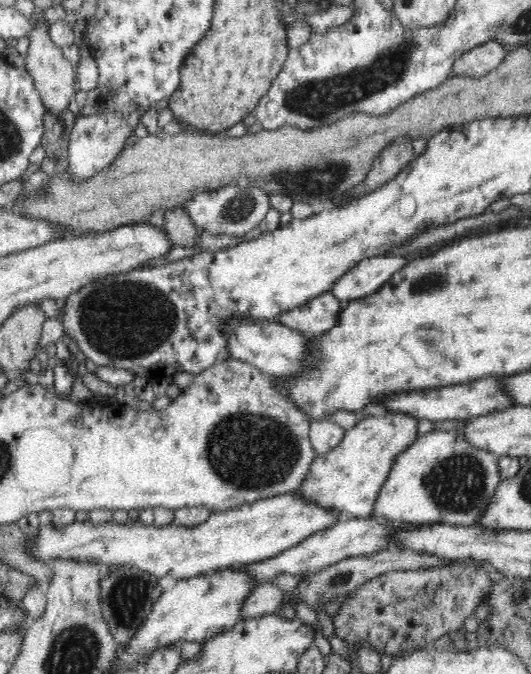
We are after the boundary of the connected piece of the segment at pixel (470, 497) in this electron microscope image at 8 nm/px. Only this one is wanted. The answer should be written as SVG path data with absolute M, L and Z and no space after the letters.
M439 427L433 432L419 436L410 446L396 454L389 474L381 484L376 502L373 504L373 515L394 524L446 523L474 526L476 518L487 507L497 484L502 480L497 465L499 457L487 450L465 444L455 434L448 433L445 427Z

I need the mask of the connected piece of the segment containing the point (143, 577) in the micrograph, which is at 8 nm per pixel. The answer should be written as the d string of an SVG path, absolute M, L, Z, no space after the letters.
M127 568L118 574L100 573L100 606L103 618L109 624L110 632L117 644L122 647L130 644L136 630L146 622L152 606L162 594L163 589L158 577L143 572L141 569Z

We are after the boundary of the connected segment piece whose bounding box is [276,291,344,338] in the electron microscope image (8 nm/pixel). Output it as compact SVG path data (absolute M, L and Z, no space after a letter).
M329 291L312 298L304 305L280 314L276 322L312 338L332 331L338 324L344 304Z

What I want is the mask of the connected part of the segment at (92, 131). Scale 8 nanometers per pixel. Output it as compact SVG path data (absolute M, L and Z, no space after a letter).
M92 116L78 117L73 124L68 142L68 165L76 179L84 179L95 175L104 167L111 165L122 153L122 148L130 134L134 134L140 120L92 120Z

